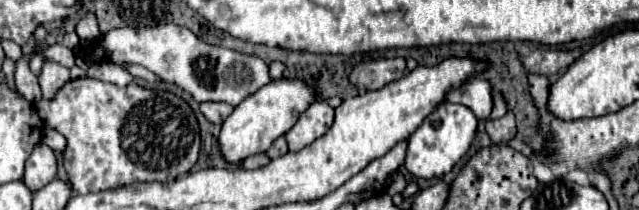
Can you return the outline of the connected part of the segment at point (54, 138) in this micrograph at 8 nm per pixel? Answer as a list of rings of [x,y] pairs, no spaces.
[[[50,127],[44,129],[42,141],[44,141],[50,149],[54,149],[54,151],[64,151],[64,147],[66,147],[66,139],[64,139],[56,129],[50,129]]]

